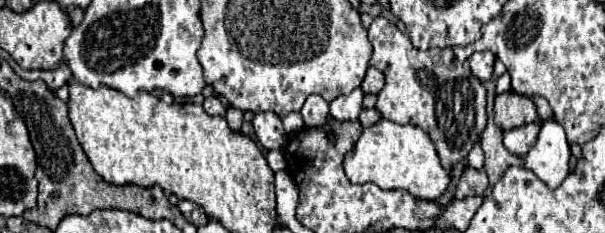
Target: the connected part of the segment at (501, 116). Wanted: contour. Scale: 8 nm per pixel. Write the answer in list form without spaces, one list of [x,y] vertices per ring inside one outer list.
[[[514,91],[496,95],[494,123],[498,123],[498,127],[508,131],[532,121],[538,121],[538,115],[536,115],[536,105],[532,103],[530,97],[522,97]]]

